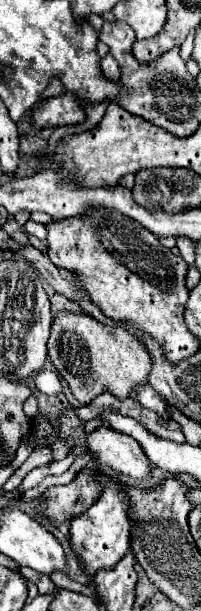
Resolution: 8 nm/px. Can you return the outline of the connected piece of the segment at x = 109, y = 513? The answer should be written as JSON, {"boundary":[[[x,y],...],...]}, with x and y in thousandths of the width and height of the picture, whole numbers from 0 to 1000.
{"boundary":[[[517,779],[517,805],[507,812],[398,845],[378,845],[348,858],[348,894],[418,936],[468,943],[488,933],[567,930],[617,907],[647,900],[647,851],[637,851],[637,815],[617,802],[537,779]]]}

